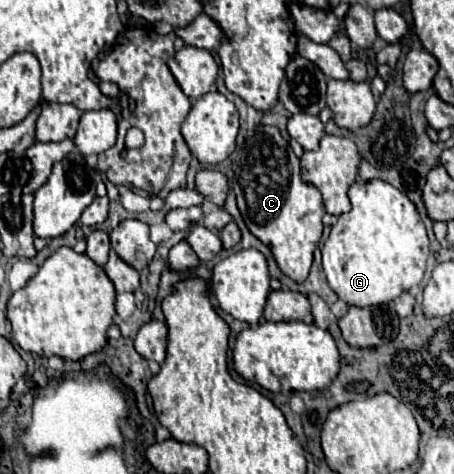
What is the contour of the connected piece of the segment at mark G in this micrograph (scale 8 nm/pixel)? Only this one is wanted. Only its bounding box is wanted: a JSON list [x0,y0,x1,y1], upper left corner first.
[322,179,430,307]

